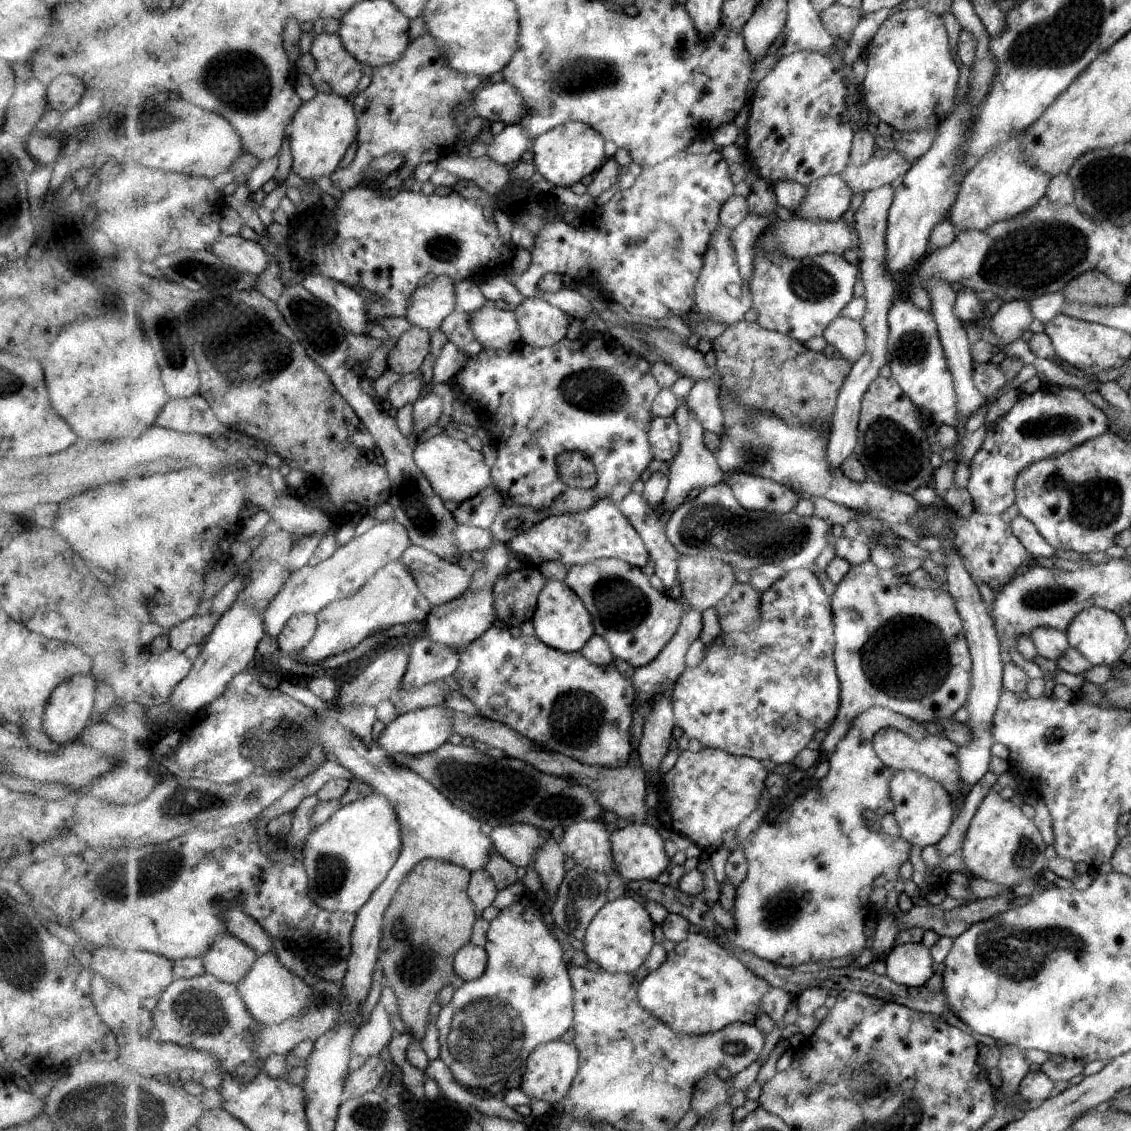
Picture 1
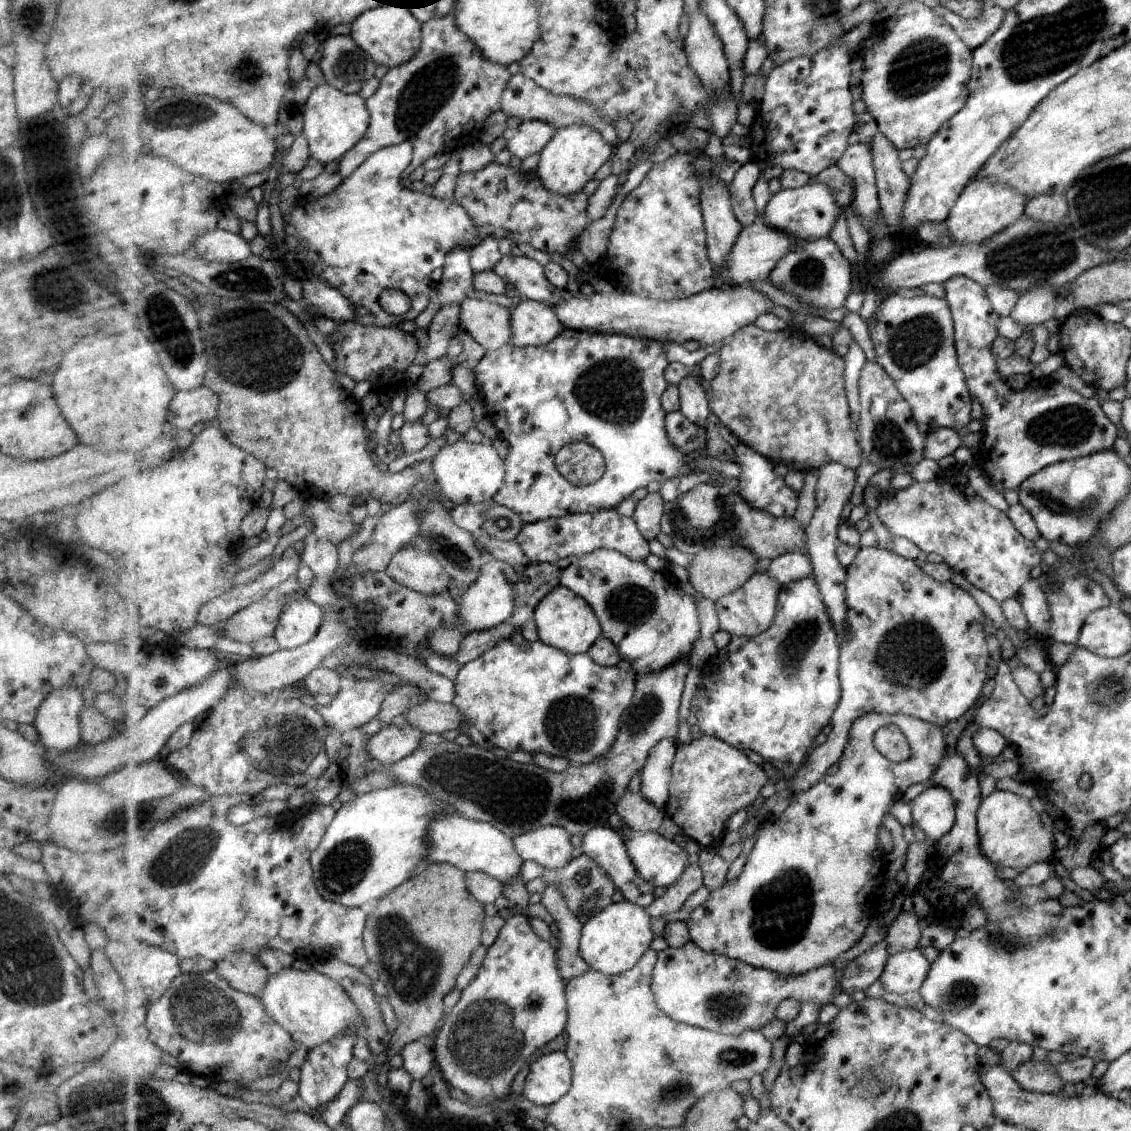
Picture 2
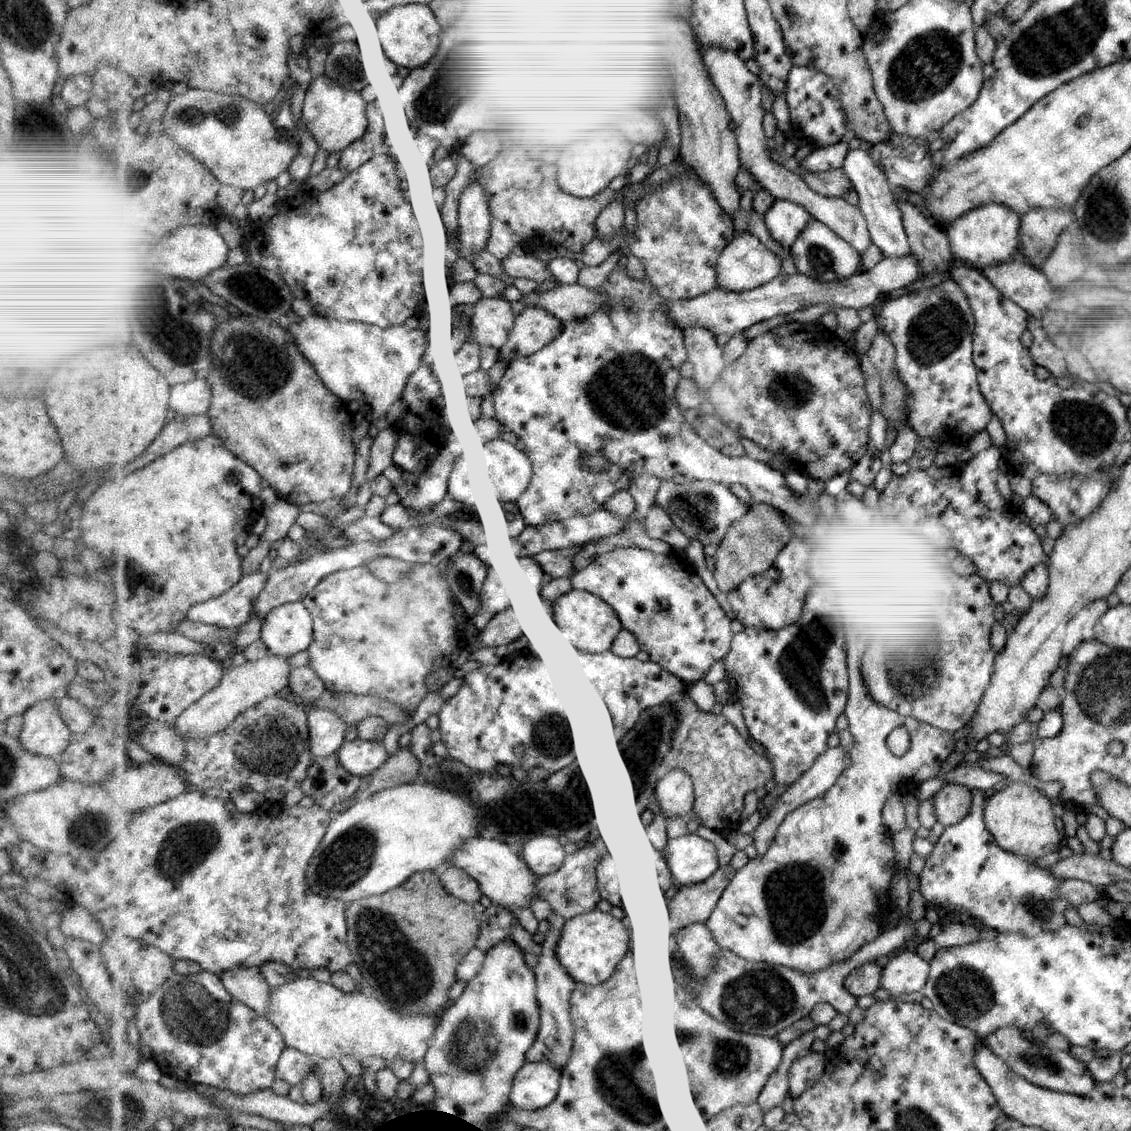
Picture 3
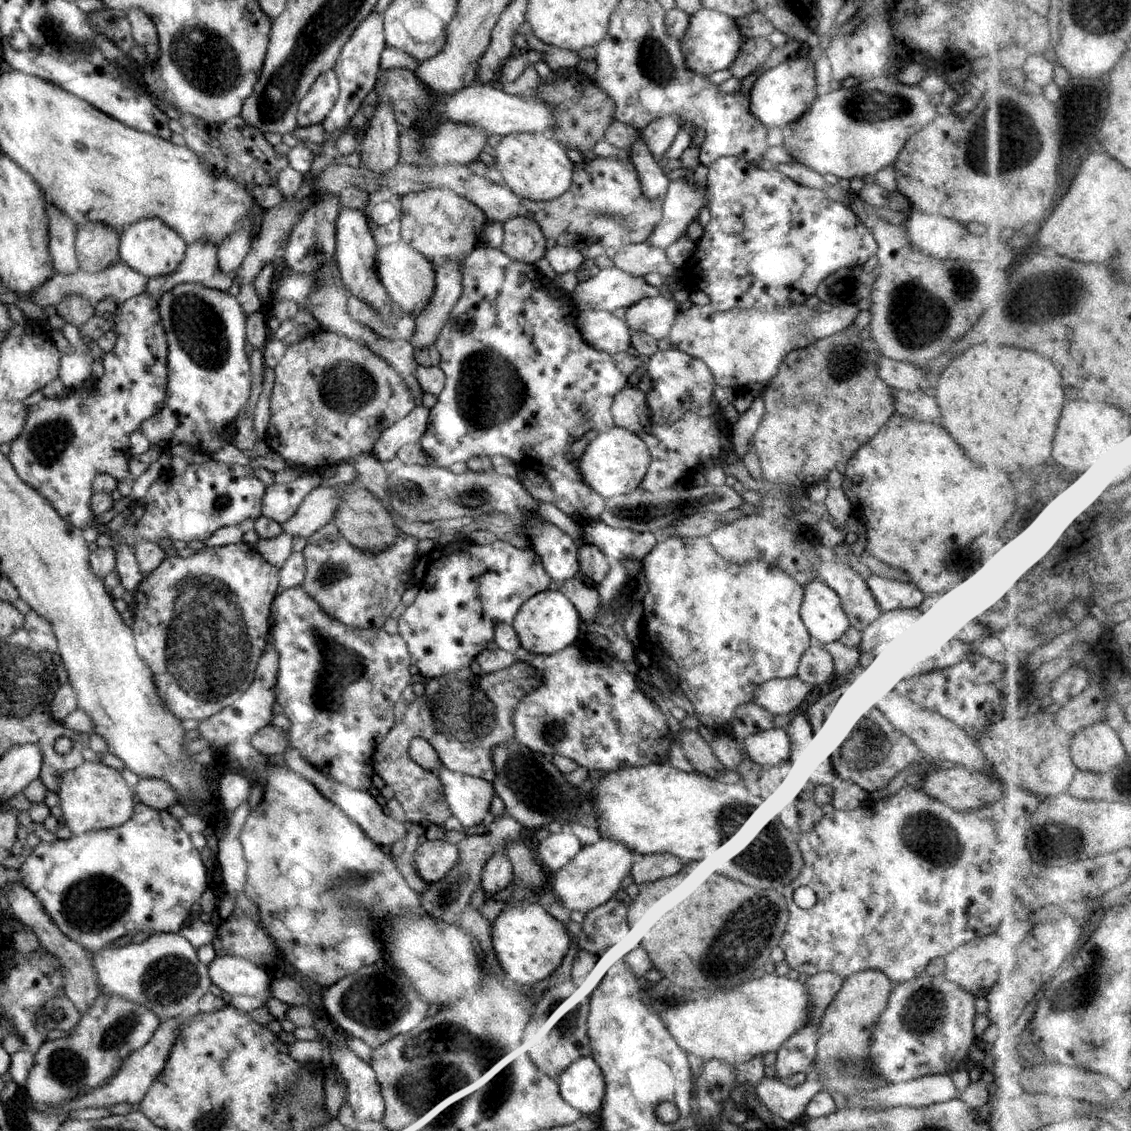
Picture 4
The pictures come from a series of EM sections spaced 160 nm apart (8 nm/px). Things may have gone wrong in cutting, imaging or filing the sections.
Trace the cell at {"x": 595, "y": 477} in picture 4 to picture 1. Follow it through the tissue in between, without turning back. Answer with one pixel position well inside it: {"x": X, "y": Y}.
{"x": 459, "y": 473}

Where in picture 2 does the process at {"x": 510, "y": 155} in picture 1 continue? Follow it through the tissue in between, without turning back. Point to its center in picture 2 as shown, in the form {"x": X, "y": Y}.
{"x": 533, "y": 137}

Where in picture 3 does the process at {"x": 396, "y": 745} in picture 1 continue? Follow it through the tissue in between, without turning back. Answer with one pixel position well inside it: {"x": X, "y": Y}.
{"x": 363, "y": 756}

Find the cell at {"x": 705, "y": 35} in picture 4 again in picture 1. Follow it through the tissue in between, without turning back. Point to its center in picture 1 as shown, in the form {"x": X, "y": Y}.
{"x": 377, "y": 32}

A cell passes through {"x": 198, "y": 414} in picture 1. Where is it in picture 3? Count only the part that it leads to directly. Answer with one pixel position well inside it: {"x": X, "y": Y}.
{"x": 193, "y": 398}

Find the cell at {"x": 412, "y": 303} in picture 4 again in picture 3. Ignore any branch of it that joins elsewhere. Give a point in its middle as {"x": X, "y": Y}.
{"x": 747, "y": 264}

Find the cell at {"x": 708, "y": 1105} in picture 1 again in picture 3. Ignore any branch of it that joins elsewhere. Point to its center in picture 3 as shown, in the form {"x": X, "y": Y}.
{"x": 740, "y": 1122}

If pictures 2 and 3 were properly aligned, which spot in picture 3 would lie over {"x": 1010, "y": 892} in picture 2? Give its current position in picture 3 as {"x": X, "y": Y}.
{"x": 1014, "y": 891}

